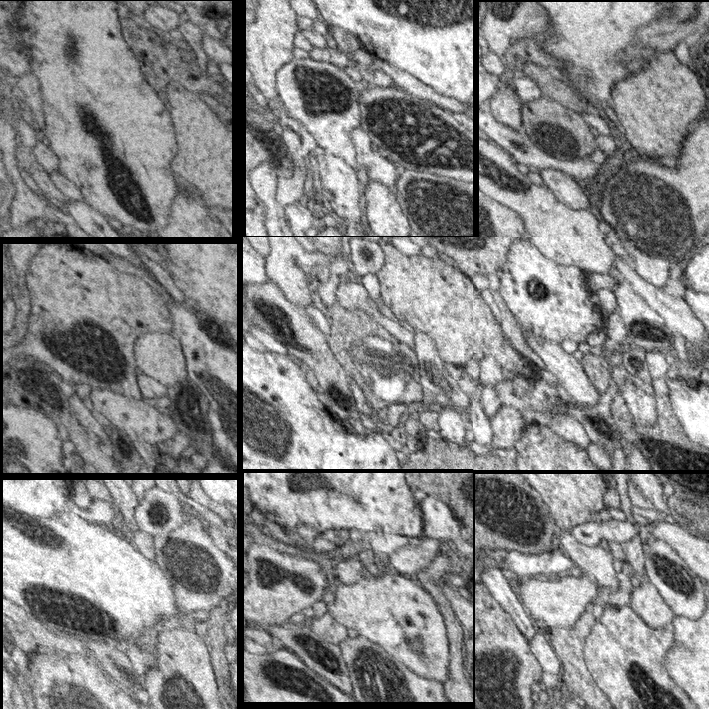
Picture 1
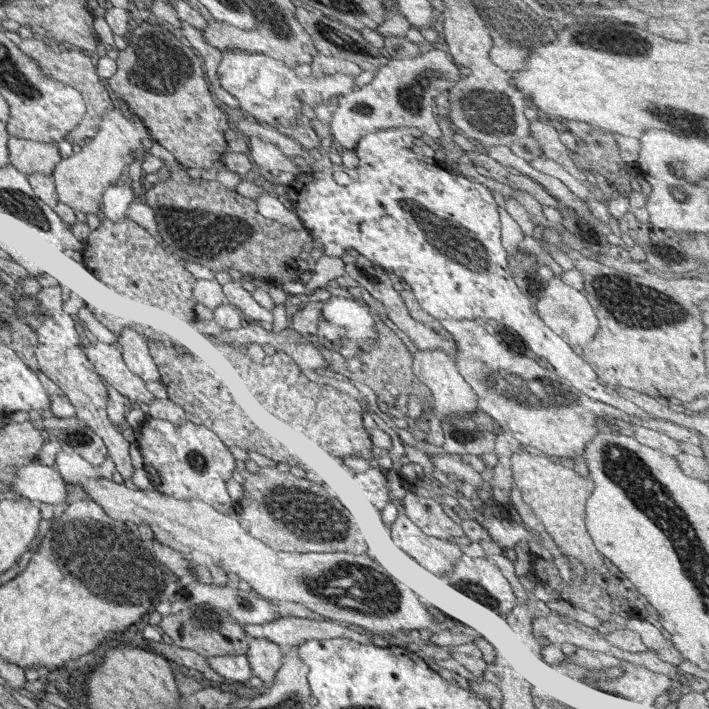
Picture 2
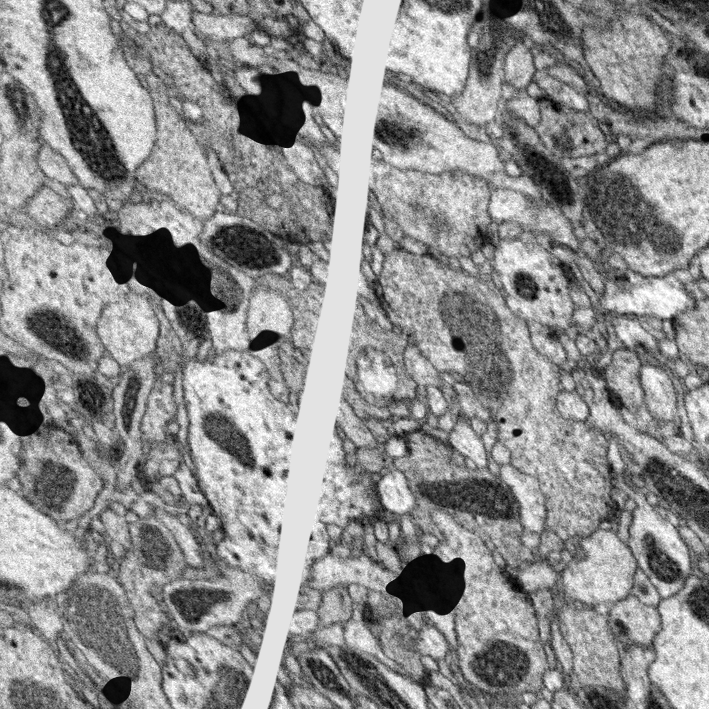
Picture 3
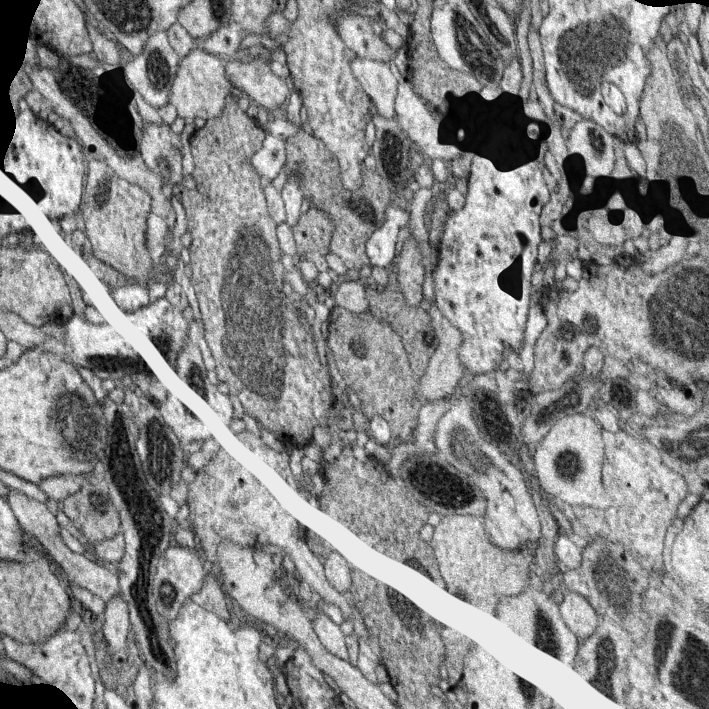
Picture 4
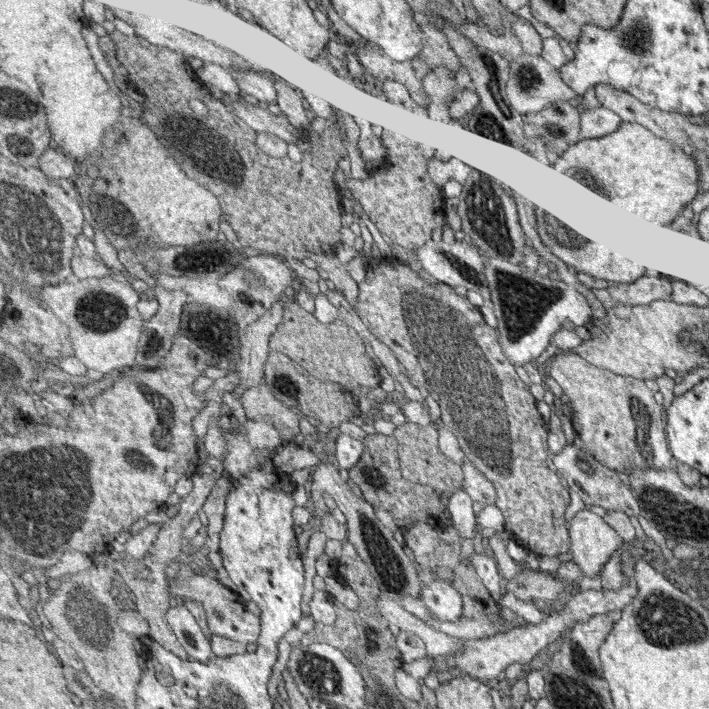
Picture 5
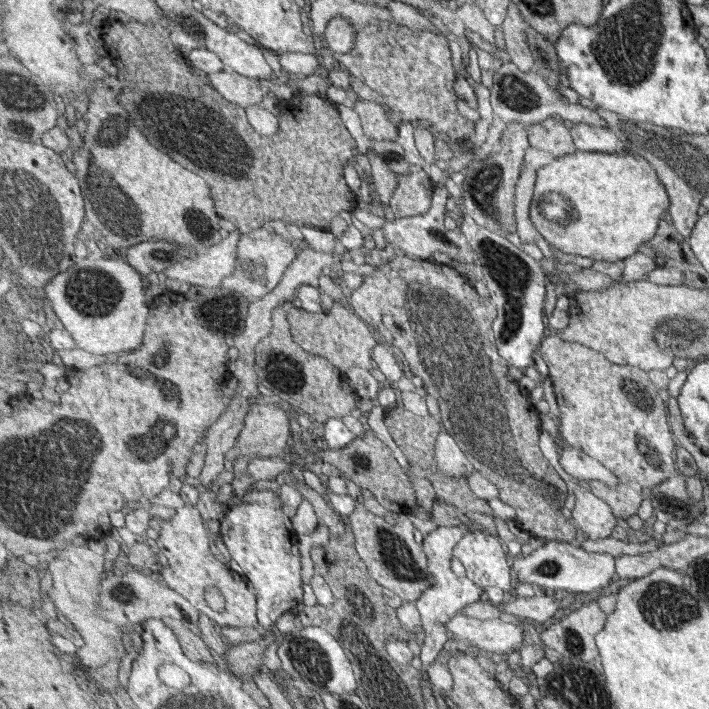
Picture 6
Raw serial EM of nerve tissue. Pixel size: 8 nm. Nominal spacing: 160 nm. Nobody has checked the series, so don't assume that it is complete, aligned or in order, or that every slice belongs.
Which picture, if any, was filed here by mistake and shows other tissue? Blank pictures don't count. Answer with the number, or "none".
none

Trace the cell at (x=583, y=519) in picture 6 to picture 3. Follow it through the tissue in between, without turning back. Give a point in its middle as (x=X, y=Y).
(x=606, y=574)

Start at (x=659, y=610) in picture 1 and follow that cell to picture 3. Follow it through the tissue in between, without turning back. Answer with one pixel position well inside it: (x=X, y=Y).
(x=637, y=625)

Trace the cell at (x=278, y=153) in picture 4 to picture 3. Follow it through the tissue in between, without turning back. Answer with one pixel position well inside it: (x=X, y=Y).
(x=534, y=507)

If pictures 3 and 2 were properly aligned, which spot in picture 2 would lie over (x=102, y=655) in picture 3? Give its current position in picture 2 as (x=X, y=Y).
(x=514, y=0)

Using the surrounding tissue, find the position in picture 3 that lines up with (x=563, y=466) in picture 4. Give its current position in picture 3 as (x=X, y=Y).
(x=119, y=302)

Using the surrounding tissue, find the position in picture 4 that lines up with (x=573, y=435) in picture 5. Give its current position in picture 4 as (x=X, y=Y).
(x=173, y=209)

